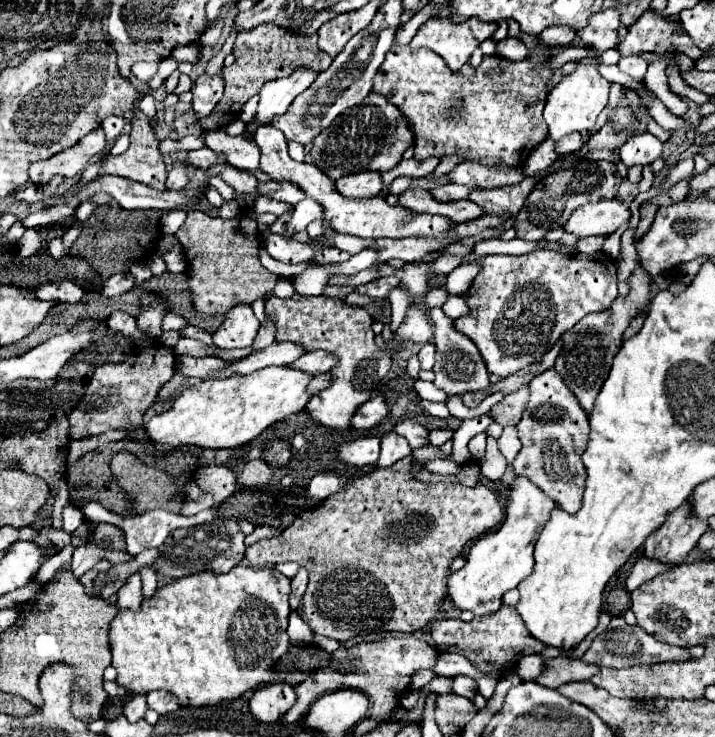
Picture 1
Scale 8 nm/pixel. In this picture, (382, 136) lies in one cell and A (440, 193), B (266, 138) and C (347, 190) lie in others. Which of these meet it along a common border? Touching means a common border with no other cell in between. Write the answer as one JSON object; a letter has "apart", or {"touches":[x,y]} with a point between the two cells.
{"A":"apart","B":{"touches":[324,173]},"C":{"touches":[357,172]}}

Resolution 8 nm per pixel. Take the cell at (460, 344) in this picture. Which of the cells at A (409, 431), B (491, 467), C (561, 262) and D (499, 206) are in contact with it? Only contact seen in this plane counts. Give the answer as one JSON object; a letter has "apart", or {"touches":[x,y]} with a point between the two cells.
{"A":"apart","B":"apart","C":{"touches":[474,344]},"D":"apart"}

